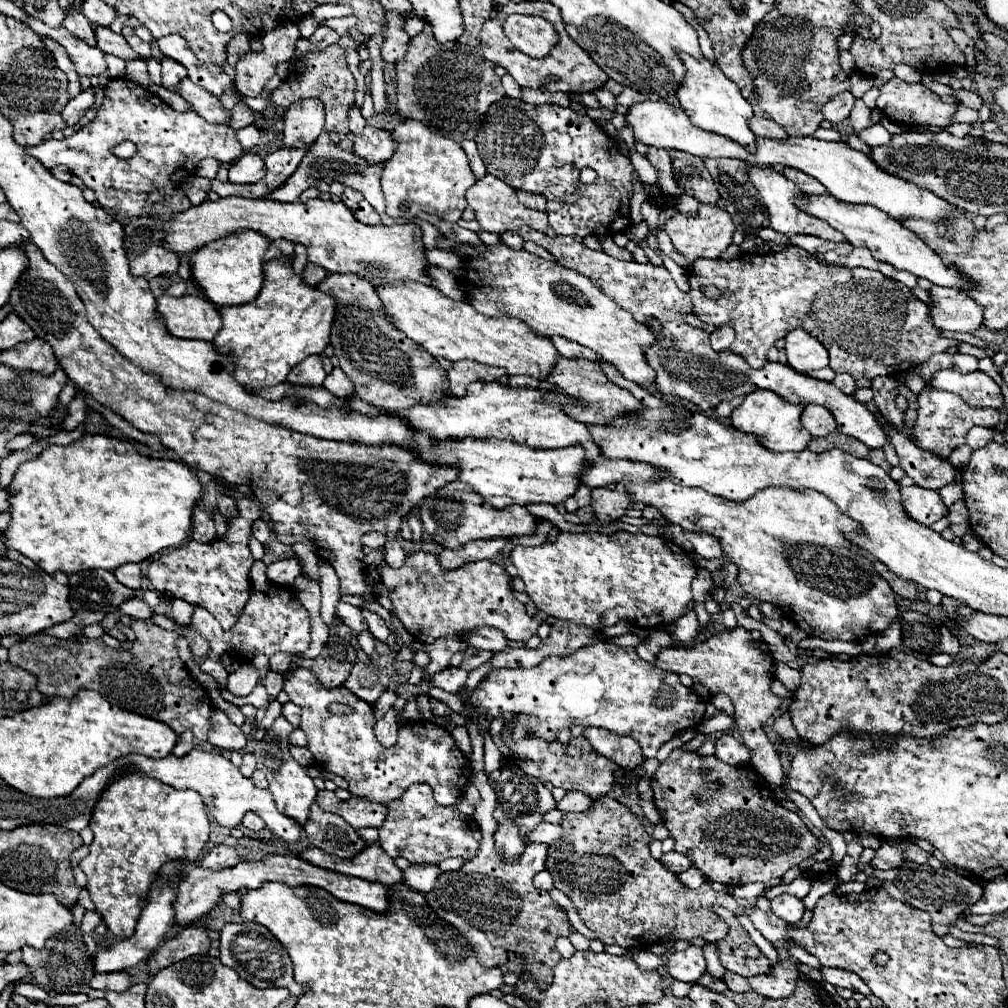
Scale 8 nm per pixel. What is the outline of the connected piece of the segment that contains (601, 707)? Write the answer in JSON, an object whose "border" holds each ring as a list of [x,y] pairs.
{"border":[[[608,641],[586,645],[566,657],[548,657],[532,669],[496,669],[472,691],[468,705],[480,713],[488,713],[492,717],[502,715],[506,721],[514,721],[514,737],[536,733],[550,741],[558,737],[560,729],[568,729],[572,725],[602,727],[618,735],[634,737],[640,743],[644,757],[656,757],[658,749],[676,733],[699,725],[704,720],[706,709],[704,701],[692,689],[684,687],[678,675],[642,661],[634,647],[618,647]]]}

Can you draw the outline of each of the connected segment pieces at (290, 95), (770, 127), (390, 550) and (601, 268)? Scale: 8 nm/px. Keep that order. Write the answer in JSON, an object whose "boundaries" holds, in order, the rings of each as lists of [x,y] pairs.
{"boundaries":[[[[340,37],[336,43],[322,51],[310,51],[302,55],[290,69],[290,77],[286,77],[280,87],[272,91],[272,103],[276,115],[282,115],[292,101],[298,101],[298,97],[318,97],[322,103],[326,103],[326,125],[324,131],[332,133],[348,133],[348,111],[354,105],[354,93],[356,93],[356,81],[348,69],[346,53],[352,49],[358,49],[364,43],[358,43],[350,37]]],[[[754,115],[748,121],[748,127],[758,135],[758,137],[768,137],[768,139],[780,139],[780,137],[788,137],[784,133],[784,129],[780,129],[772,119],[766,119],[762,115]]],[[[388,541],[388,543],[384,545],[384,549],[386,549],[386,557],[384,557],[386,565],[390,565],[390,567],[400,567],[400,565],[404,565],[406,555],[404,555],[404,551],[402,551],[402,547],[400,547],[398,541]]],[[[522,227],[520,231],[522,239],[530,239],[544,247],[552,257],[570,269],[576,269],[578,273],[584,273],[592,279],[594,285],[598,285],[610,299],[614,299],[620,307],[628,309],[634,319],[642,325],[650,325],[650,319],[656,319],[662,325],[662,331],[652,331],[656,341],[648,347],[644,347],[644,355],[648,365],[656,371],[654,389],[662,395],[674,395],[688,399],[696,403],[702,411],[708,411],[716,407],[720,401],[730,401],[734,397],[746,397],[748,393],[756,389],[768,389],[782,397],[788,403],[800,403],[800,405],[822,405],[826,407],[836,423],[838,429],[870,449],[880,449],[886,443],[886,435],[882,433],[880,423],[876,417],[866,409],[866,405],[858,403],[852,395],[842,393],[838,387],[826,381],[812,379],[804,373],[794,371],[788,365],[782,363],[766,363],[762,369],[752,369],[740,355],[730,351],[714,351],[710,347],[710,337],[700,327],[694,327],[686,323],[684,315],[692,313],[692,301],[688,293],[682,293],[672,275],[664,267],[654,267],[650,263],[640,265],[636,261],[618,261],[604,251],[592,251],[584,247],[582,237],[568,235],[568,237],[548,237],[536,229]]]]}

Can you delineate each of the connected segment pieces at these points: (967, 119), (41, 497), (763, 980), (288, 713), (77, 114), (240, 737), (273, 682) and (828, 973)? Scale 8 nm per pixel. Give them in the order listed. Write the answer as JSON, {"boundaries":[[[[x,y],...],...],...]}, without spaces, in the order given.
{"boundaries":[[[[958,101],[958,109],[952,115],[952,123],[976,123],[976,119],[978,119],[978,111],[968,109],[964,103]]],[[[84,435],[78,441],[70,443],[70,445],[48,445],[36,459],[22,463],[14,477],[12,483],[8,487],[10,491],[10,523],[4,529],[4,547],[6,549],[16,549],[18,553],[22,553],[24,557],[36,561],[36,565],[40,565],[48,575],[54,575],[56,571],[64,571],[66,575],[78,573],[78,571],[86,571],[86,569],[108,569],[114,571],[116,567],[124,565],[124,563],[140,563],[144,559],[148,559],[150,555],[158,553],[160,549],[168,549],[168,547],[180,547],[190,531],[192,525],[192,507],[196,505],[196,501],[202,495],[202,487],[196,479],[196,475],[190,471],[190,467],[186,467],[184,463],[178,461],[170,461],[170,459],[148,459],[136,453],[134,445],[122,439],[114,439],[114,437],[104,437],[104,435]]],[[[778,963],[772,967],[770,975],[750,977],[750,989],[766,999],[784,999],[792,995],[798,979],[798,969],[792,963]]],[[[286,703],[282,709],[282,717],[296,729],[300,723],[300,709],[296,709],[296,705],[292,705],[292,703]]],[[[92,89],[82,91],[78,97],[74,97],[72,101],[68,101],[68,105],[64,107],[64,111],[62,111],[64,123],[70,125],[70,127],[74,127],[86,115],[86,111],[92,107],[92,103],[94,103]]],[[[214,709],[208,741],[218,749],[228,749],[228,751],[240,751],[246,747],[246,735],[240,731],[240,727],[230,723],[226,713],[220,709]]],[[[268,671],[266,679],[264,679],[264,687],[270,695],[278,695],[282,691],[282,685],[284,685],[284,677],[280,673],[274,673],[274,671]]],[[[822,967],[822,977],[824,981],[828,981],[830,985],[834,987],[846,987],[850,991],[858,991],[862,995],[870,995],[870,989],[868,985],[856,975],[856,973],[850,973],[850,971],[840,971],[840,969],[834,969],[834,967]]]]}

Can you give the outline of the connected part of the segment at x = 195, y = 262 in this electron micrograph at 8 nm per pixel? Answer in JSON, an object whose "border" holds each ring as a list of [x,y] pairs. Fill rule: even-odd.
{"border":[[[234,231],[226,237],[210,241],[204,247],[196,249],[190,257],[192,279],[200,285],[208,301],[212,301],[218,307],[250,303],[258,297],[262,289],[262,281],[264,281],[262,257],[268,245],[270,245],[268,239],[260,237],[260,233],[254,231]]]}

